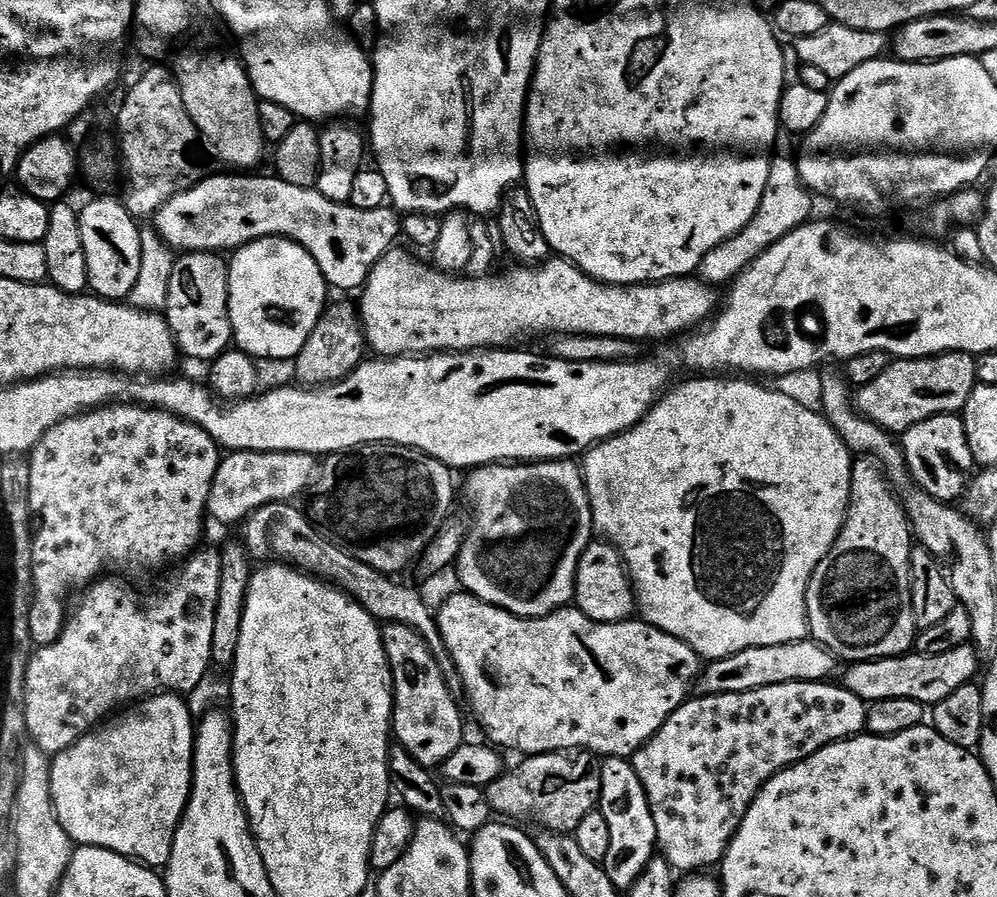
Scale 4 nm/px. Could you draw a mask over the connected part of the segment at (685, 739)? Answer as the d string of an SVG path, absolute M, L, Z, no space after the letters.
M794 682L793 684L775 684L769 688L759 688L757 692L721 692L719 694L704 694L701 700L689 699L683 707L679 708L671 718L660 728L659 732L648 741L647 745L640 749L634 757L634 767L642 786L648 795L656 826L656 843L663 859L677 873L696 874L699 868L708 868L711 864L719 865L736 837L736 832L742 826L744 815L752 806L752 801L760 795L764 785L773 780L779 772L786 768L792 768L796 764L802 764L818 754L823 748L829 748L831 744L838 744L840 740L850 740L854 736L861 735L868 726L869 705L860 700L848 688L839 683L821 682Z

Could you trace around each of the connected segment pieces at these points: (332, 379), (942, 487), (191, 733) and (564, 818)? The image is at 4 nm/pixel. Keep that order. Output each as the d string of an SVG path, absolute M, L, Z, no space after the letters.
M348 306L331 307L325 311L323 319L297 356L296 366L303 380L301 383L310 388L330 388L347 380L365 359L367 348L357 309Z
M959 415L935 416L921 424L915 424L903 433L904 463L915 487L923 490L925 497L945 502L956 502L963 497L972 483L978 465L970 450L968 430Z
M157 694L144 703L141 703L133 716L117 722L113 728L101 727L86 735L69 748L67 752L61 752L51 761L52 774L52 811L56 817L56 823L63 826L66 834L71 838L73 845L86 848L105 848L110 852L116 852L127 860L134 860L138 864L145 865L153 870L167 869L172 851L174 850L174 838L180 828L180 822L184 819L184 812L188 809L188 799L192 797L192 778L194 775L194 753L196 750L197 725L192 724L192 712L183 704L181 697L176 694Z
M583 750L575 753L576 760L571 760L571 755L562 752L543 752L541 756L529 756L523 762L520 772L505 771L493 784L488 785L486 795L488 805L493 813L502 815L512 822L524 822L520 820L533 820L541 824L544 830L552 834L572 834L579 828L584 817L593 811L600 803L600 791L602 790L602 764L595 755Z

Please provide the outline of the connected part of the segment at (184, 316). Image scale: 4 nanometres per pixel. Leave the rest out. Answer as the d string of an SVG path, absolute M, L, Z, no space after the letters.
M192 254L175 263L166 319L176 338L176 345L192 360L215 362L233 347L232 323L228 313L229 265L216 254Z

